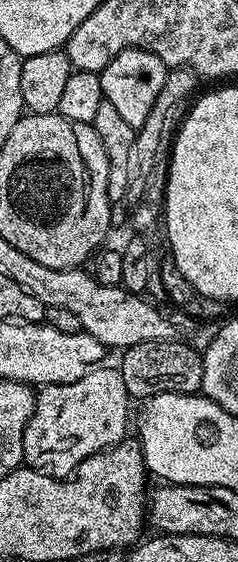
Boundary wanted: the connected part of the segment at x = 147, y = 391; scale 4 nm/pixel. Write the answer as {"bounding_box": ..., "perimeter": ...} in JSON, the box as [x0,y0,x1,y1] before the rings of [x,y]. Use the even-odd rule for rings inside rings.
{"bounding_box":[118,339,204,399],"perimeter":[[[181,339],[171,341],[151,341],[138,343],[134,347],[123,350],[124,357],[118,362],[122,375],[122,383],[126,383],[129,398],[147,399],[163,393],[194,393],[202,390],[202,367],[204,358],[201,350],[191,349]]]}

